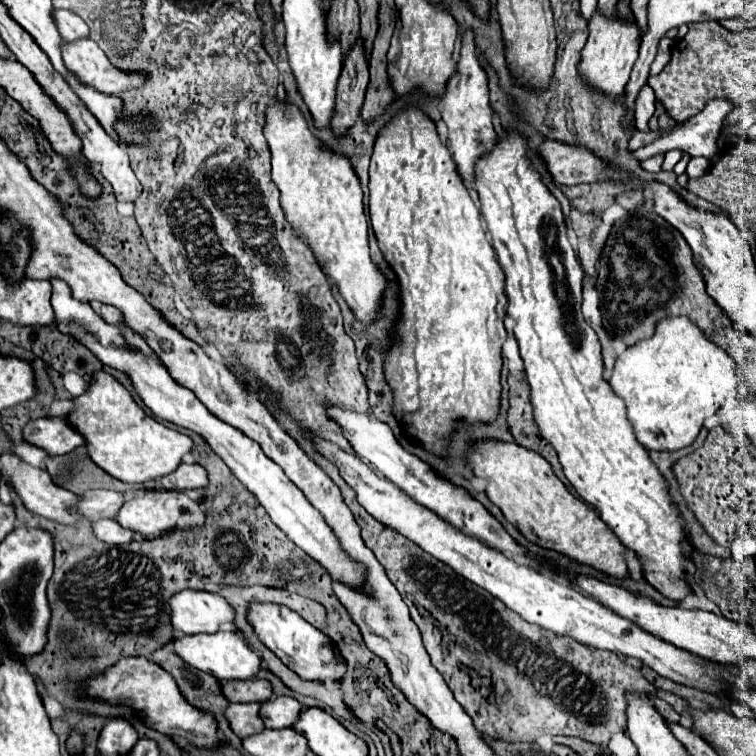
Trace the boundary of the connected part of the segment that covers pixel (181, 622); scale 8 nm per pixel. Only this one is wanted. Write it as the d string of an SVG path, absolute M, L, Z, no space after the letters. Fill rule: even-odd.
M183 590L171 598L171 622L185 634L211 634L233 620L235 610L221 594Z

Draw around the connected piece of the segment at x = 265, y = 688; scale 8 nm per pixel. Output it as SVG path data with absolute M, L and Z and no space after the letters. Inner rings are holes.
M221 680L221 690L231 702L267 702L273 696L267 680Z

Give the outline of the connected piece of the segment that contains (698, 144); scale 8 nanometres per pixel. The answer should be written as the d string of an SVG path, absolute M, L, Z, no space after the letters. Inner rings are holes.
M715 98L715 100L711 100L711 102L703 108L703 112L699 112L699 114L693 116L693 118L689 118L681 128L677 128L677 130L673 130L671 134L667 134L667 136L663 136L663 138L659 138L659 140L655 140L655 142L651 142L651 144L639 148L639 150L635 152L635 156L643 162L645 158L649 158L649 156L653 156L653 154L667 152L667 150L671 150L671 148L679 148L679 150L689 152L691 156L705 156L707 160L713 160L713 162L715 162L717 156L719 156L719 148L717 148L719 128L723 126L725 116L727 116L733 108L735 108L733 100L727 100L727 98Z

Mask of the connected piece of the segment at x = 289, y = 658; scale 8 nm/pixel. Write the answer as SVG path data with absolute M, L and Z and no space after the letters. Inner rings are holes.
M251 604L249 622L257 630L261 642L267 644L269 650L273 650L279 656L279 660L287 668L291 668L299 678L317 680L317 682L323 682L323 680L339 682L341 676L345 676L345 672L347 672L345 660L339 656L333 642L329 642L329 638L321 630L317 630L309 622L305 622L297 612L289 610L287 606Z

